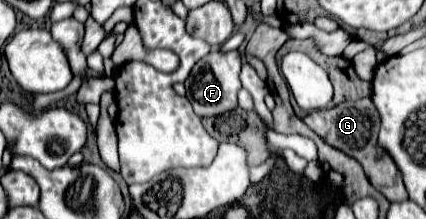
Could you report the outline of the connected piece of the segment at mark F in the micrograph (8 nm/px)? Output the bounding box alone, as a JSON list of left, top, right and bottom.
[185,49,241,117]

